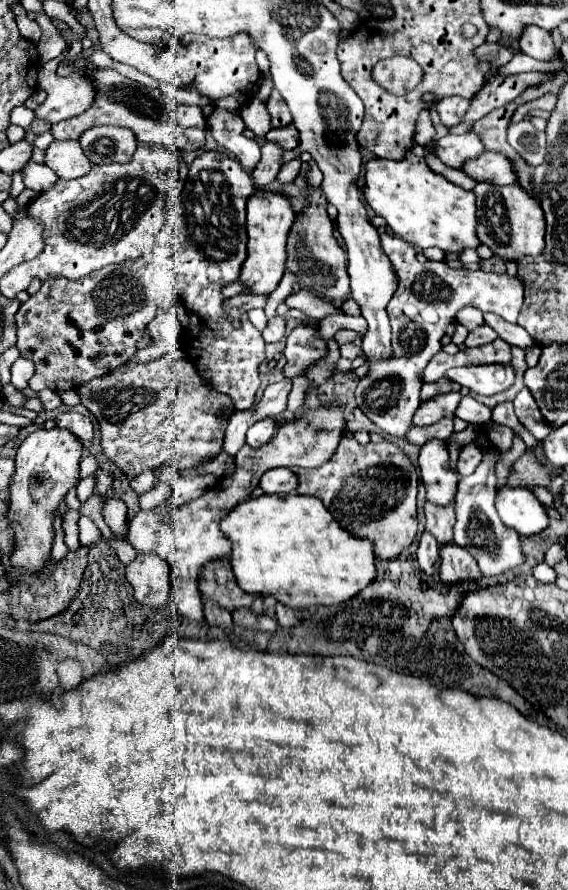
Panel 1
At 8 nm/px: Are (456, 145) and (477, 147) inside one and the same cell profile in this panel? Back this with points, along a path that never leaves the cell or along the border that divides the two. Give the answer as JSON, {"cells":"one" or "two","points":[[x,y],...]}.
{"cells":"one","points":[[466,145]]}

